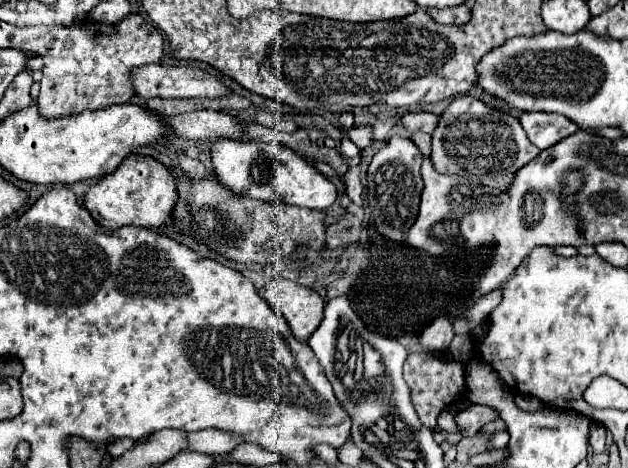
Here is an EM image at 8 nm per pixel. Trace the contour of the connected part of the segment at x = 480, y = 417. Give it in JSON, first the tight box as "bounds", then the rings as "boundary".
{"bounds":[454,405,498,437],"boundary":[[[470,405],[470,407],[454,413],[454,421],[456,421],[456,427],[462,437],[476,435],[484,423],[488,423],[496,417],[498,417],[496,411],[492,411],[490,407],[484,407],[484,405]]]}

